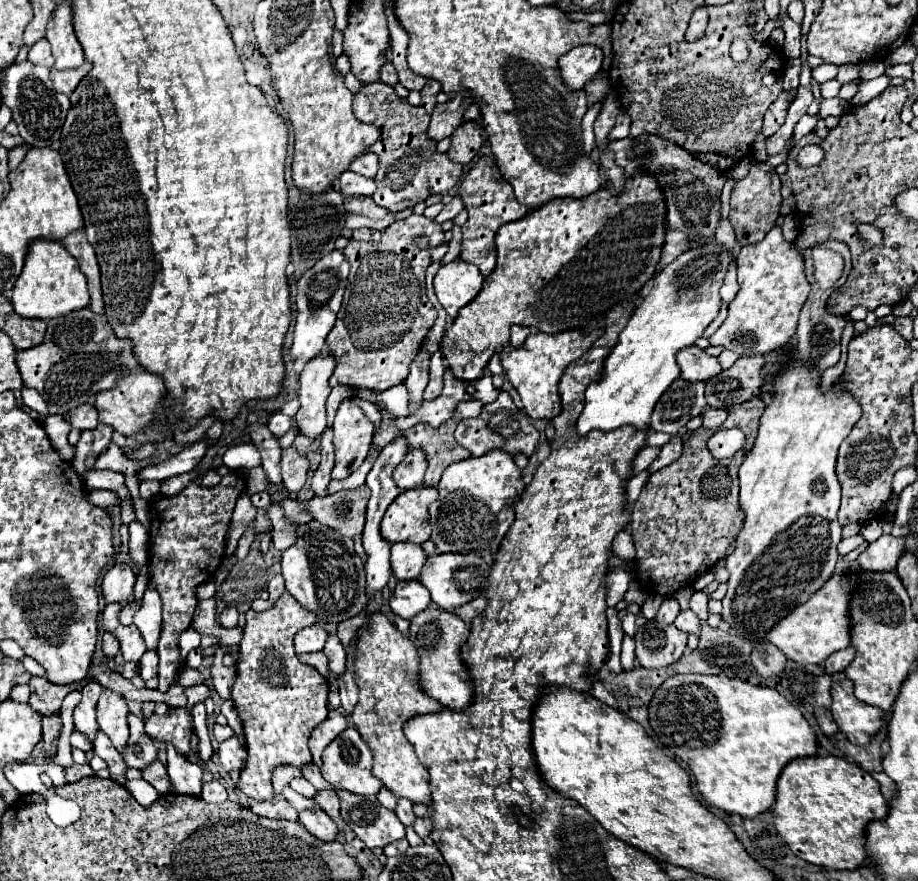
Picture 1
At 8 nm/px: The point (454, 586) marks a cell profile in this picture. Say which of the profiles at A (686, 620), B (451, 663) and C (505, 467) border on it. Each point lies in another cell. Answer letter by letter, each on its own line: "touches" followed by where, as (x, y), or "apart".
A: apart
B: touches (444, 609)
C: touches (463, 553)

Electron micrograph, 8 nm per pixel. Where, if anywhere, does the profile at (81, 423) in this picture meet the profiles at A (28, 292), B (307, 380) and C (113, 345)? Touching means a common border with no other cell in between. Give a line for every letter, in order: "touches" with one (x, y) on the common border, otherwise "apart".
A: apart
B: apart
C: touches (79, 405)

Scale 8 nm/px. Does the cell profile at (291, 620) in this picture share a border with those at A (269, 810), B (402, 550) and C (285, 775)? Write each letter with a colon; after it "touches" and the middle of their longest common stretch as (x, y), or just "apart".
A: touches (259, 799)
B: apart
C: touches (276, 767)

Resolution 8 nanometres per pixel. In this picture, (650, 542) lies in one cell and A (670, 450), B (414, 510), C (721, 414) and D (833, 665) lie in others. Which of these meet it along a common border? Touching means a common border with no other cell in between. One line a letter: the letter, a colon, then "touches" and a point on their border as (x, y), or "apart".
A: touches (674, 461)
B: apart
C: touches (726, 419)
D: apart

